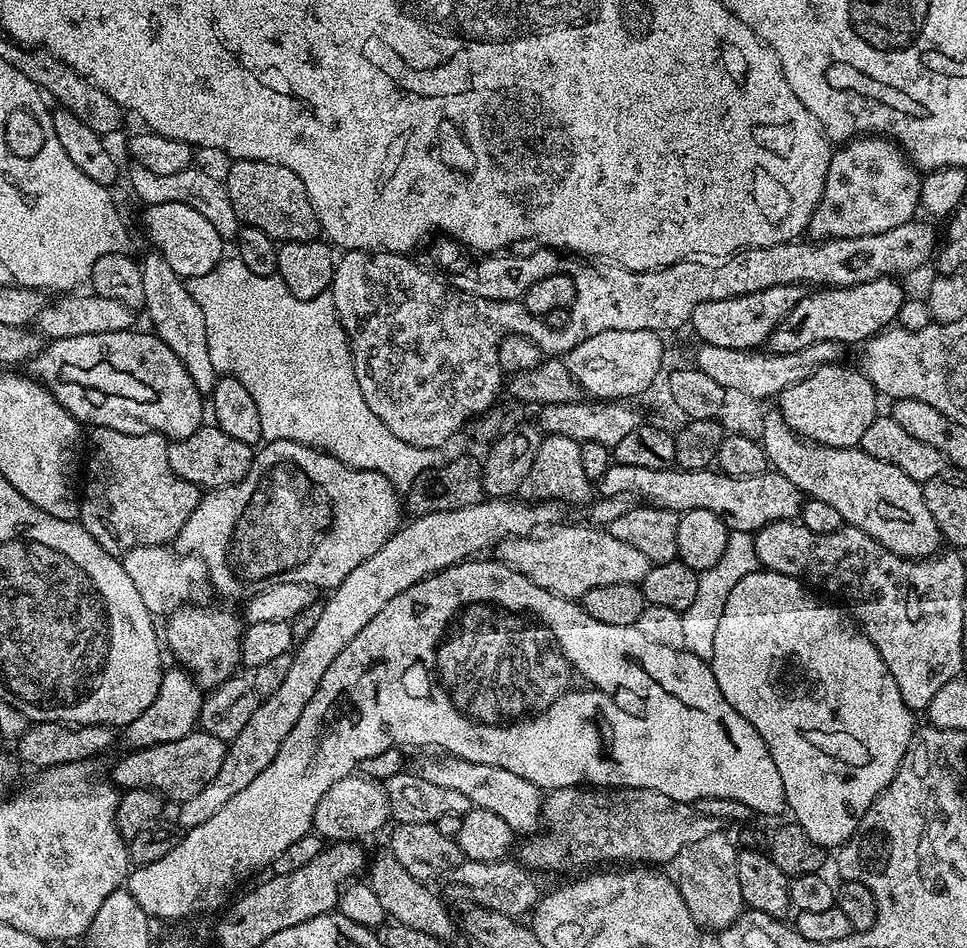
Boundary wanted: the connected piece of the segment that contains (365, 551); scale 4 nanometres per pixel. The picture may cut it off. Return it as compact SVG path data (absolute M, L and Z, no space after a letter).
M273 440L265 443L253 455L250 474L246 474L246 478L242 478L242 482L225 488L214 488L201 495L194 514L190 514L190 518L186 518L186 526L182 526L182 530L176 535L174 548L181 554L198 556L206 566L211 587L217 588L222 595L229 596L232 600L247 601L262 590L266 590L270 586L278 586L282 582L302 582L310 585L313 590L321 590L320 588L331 590L339 586L342 578L346 578L346 574L350 574L350 570L354 570L354 566L362 566L362 562L366 562L366 558L370 558L370 554L378 554L378 550L382 550L385 542L393 536L397 528L401 527L400 508L402 512L401 493L390 481L382 478L382 474L378 474L374 470L351 468L328 452L308 448L305 444L299 444L293 440Z

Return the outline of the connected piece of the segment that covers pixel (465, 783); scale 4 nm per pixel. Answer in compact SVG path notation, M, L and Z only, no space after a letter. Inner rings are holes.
M447 754L439 758L441 760L428 760L418 768L418 775L426 778L426 782L435 782L437 786L447 786L449 790L459 790L460 793L466 794L466 798L470 798L474 808L491 810L494 814L498 814L498 818L503 818L513 833L532 834L541 827L542 792L535 784L502 766L466 762L459 760L457 756Z

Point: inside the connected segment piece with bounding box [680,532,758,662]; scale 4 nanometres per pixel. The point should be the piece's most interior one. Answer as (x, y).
(699, 620)

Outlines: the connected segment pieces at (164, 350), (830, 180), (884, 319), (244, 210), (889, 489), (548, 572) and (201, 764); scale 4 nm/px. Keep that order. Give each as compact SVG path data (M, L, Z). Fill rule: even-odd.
M115 332L114 334L82 334L82 338L62 338L45 343L30 362L31 375L81 425L109 428L122 434L157 432L169 441L181 440L198 430L206 420L206 400L194 386L194 378L186 374L186 366L178 362L174 350L156 337L155 332Z
M865 134L857 136L854 140L841 143L830 158L826 186L822 190L822 198L806 229L807 235L812 235L809 237L813 241L817 241L882 234L886 230L894 230L894 226L902 226L917 215L920 208L921 179L921 173L904 155L904 149L883 136Z
M883 276L849 288L824 286L809 291L768 336L767 349L774 353L794 353L822 341L838 341L846 346L866 342L895 321L906 299L906 292L900 289L900 284L899 279Z
M232 160L229 165L226 183L241 225L257 227L275 242L306 242L321 235L306 186L302 186L302 178L294 170L265 160Z
M778 410L765 411L758 439L764 457L782 478L790 478L805 497L834 506L847 527L870 534L886 550L909 560L923 560L941 551L938 522L926 507L923 487L910 474L902 474L898 466L866 454L859 446L827 448L813 444L790 430Z
M587 523L563 524L539 534L511 536L509 540L503 540L494 549L495 559L530 578L534 586L542 586L542 590L550 590L550 594L558 594L567 600L579 601L586 590L594 590L594 586L639 586L644 581L650 567L646 554L639 553L626 542L618 542L618 538L611 536L603 527Z
M197 730L186 734L186 738L178 738L178 742L129 751L129 756L121 758L110 776L121 789L151 788L169 801L183 802L194 798L194 794L206 787L218 770L222 770L225 751L225 741L214 738L214 734L209 732Z

